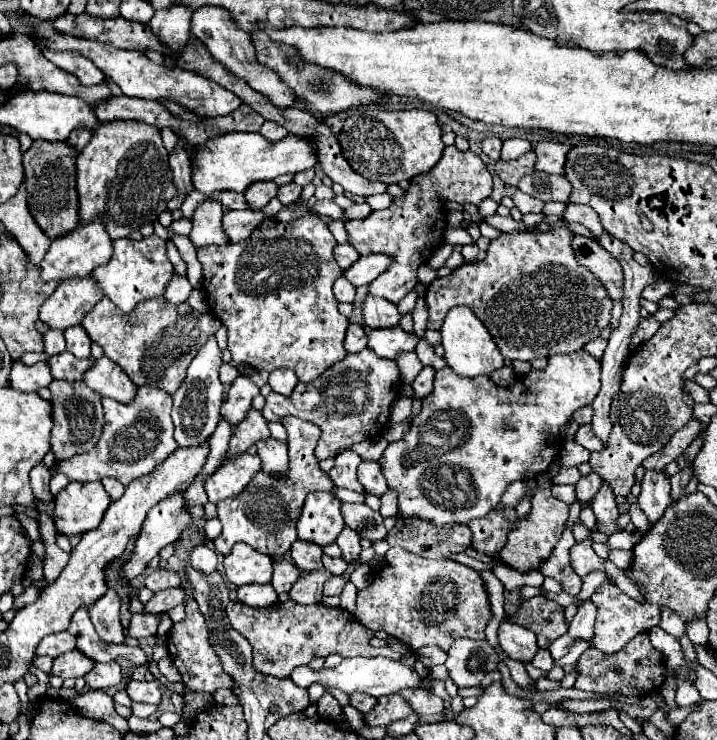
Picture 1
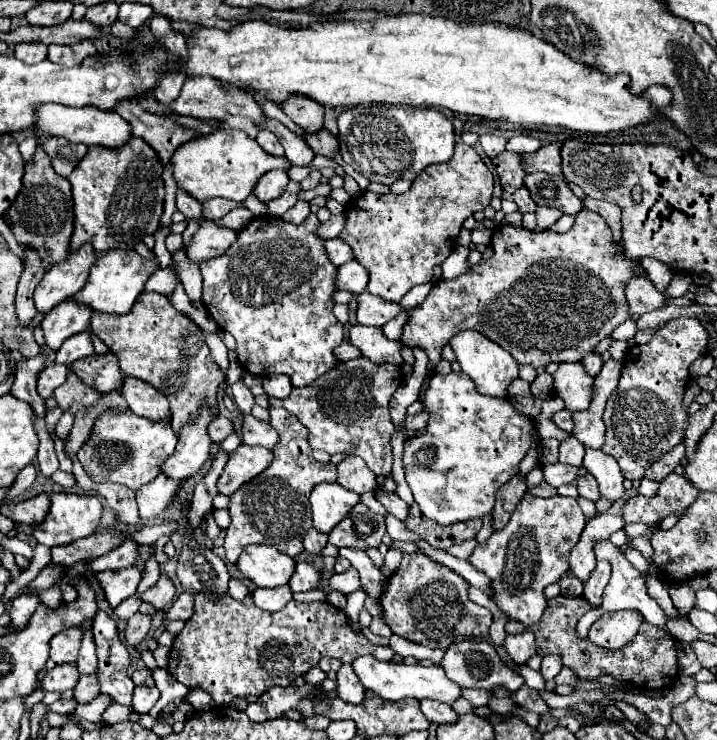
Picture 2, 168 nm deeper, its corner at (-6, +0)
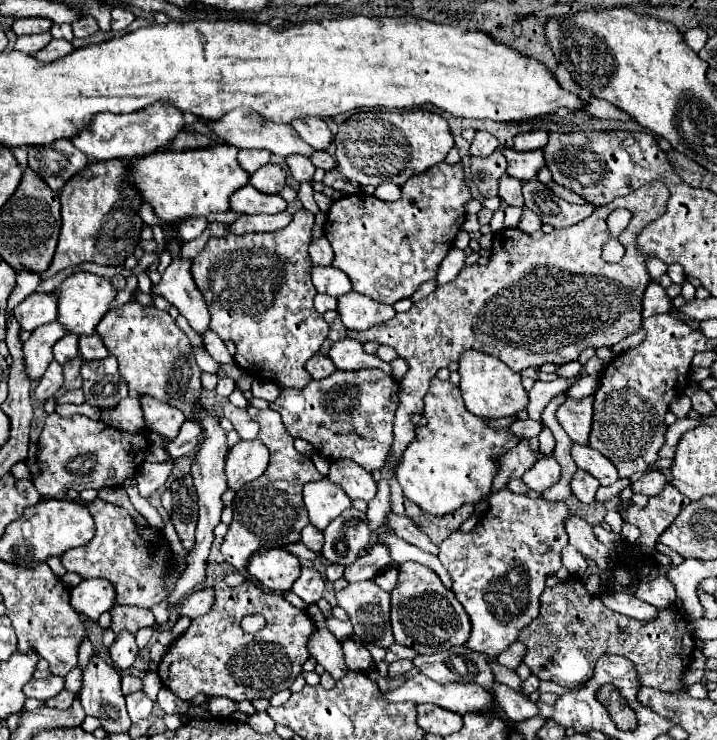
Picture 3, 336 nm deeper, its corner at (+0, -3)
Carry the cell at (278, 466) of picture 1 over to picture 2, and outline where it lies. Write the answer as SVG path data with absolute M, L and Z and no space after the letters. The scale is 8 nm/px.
M242 414L242 438L248 446L264 446L274 448L278 434L272 430L268 422L256 420L252 414Z

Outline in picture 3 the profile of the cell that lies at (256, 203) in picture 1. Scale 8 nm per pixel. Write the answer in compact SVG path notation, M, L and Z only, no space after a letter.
M268 163L250 177L250 185L254 185L254 189L258 189L260 193L280 193L286 187L286 171L280 165Z

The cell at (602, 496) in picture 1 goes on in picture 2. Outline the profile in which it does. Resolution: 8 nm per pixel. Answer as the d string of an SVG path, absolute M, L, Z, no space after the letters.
M586 448L584 468L598 480L602 496L610 498L612 502L618 502L624 496L624 486L622 486L624 478L616 458L604 454L602 450Z

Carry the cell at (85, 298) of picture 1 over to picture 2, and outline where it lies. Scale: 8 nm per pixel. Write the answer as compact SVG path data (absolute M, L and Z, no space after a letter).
M72 298L64 302L64 306L56 306L56 310L52 310L52 314L46 314L40 324L44 330L46 348L56 352L66 338L78 332L86 332L90 328L90 316L92 310L76 304Z

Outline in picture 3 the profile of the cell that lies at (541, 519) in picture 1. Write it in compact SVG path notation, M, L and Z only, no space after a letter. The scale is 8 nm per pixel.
M506 489L500 493L492 493L488 501L490 509L482 515L476 529L472 533L456 531L452 537L442 541L438 559L448 569L454 581L452 591L464 605L472 621L472 635L466 641L466 647L482 651L490 657L498 657L540 613L540 595L546 589L546 577L558 573L558 569L562 567L560 551L568 545L564 523L566 517L570 517L570 509L564 501L530 499Z

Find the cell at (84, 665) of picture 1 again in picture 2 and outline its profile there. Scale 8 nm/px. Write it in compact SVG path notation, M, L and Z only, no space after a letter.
M58 664L56 668L46 672L40 686L44 692L64 692L64 690L72 690L72 686L76 686L78 678L80 678L80 674L76 674L74 664Z

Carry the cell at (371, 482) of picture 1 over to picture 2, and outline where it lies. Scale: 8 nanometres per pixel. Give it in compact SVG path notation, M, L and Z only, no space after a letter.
M378 488L378 490L376 490L376 500L378 500L392 516L396 516L398 520L406 522L406 518L408 518L408 504L406 504L404 500L400 500L398 494L388 494L388 492L382 492L382 490Z

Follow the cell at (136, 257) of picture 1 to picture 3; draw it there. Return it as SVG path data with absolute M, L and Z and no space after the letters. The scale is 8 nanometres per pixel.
M78 271L74 275L70 275L58 289L58 321L76 335L90 335L94 333L96 325L100 323L100 319L108 313L112 301L116 299L116 287L112 285L110 279L106 277L98 277L94 273L84 273Z

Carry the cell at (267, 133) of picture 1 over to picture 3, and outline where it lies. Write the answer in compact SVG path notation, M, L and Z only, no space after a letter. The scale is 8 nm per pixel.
M242 149L238 153L238 163L244 171L248 171L248 175L252 175L256 169L270 163L270 157L272 153L266 153L266 149Z

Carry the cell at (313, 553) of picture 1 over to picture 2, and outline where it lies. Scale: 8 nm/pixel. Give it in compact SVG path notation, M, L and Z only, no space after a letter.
M312 528L312 530L308 530L308 534L304 536L304 550L310 552L310 554L318 554L318 552L326 546L326 542L328 542L328 536Z

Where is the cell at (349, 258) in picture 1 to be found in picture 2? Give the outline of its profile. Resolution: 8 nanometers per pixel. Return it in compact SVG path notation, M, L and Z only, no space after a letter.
M332 238L332 240L326 240L324 242L324 248L326 248L326 254L328 254L328 260L334 264L334 266L342 266L344 262L352 260L352 250L350 246L340 240L340 238Z

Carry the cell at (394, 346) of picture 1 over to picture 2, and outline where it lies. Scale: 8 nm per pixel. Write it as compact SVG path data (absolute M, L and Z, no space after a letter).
M352 326L348 340L360 350L360 354L364 358L368 358L370 362L376 364L402 364L402 356L400 356L400 340L388 340L380 328L370 328L370 326Z

